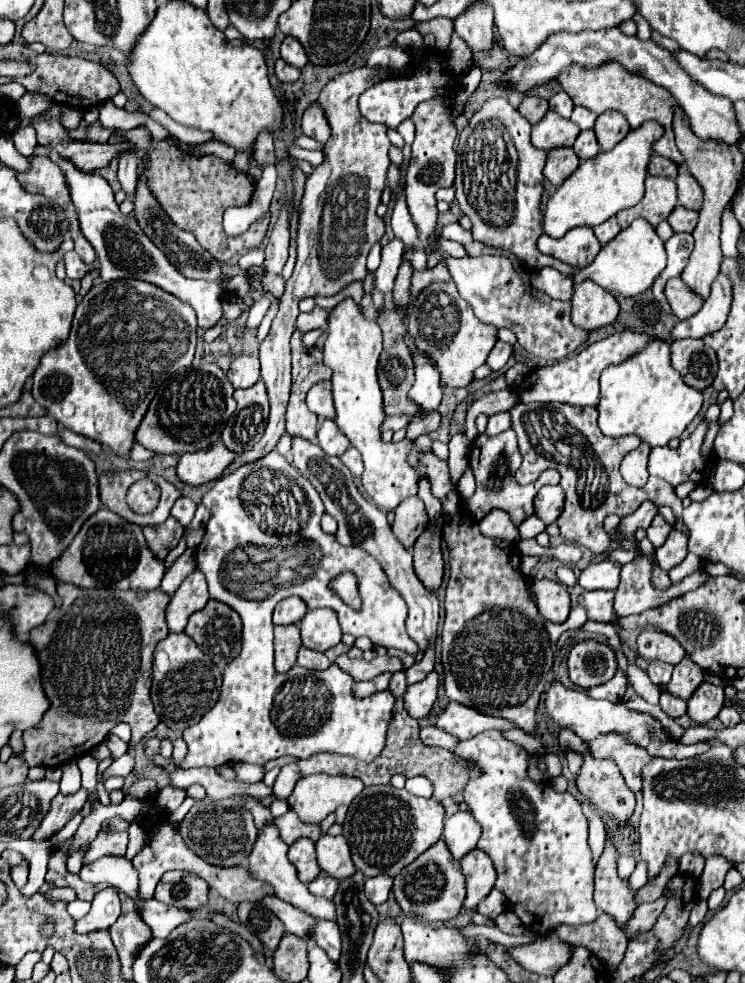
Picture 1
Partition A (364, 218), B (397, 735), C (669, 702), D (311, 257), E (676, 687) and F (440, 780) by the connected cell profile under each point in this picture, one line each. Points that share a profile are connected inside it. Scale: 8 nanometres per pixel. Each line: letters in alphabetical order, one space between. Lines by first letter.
A D
B F
C
E

